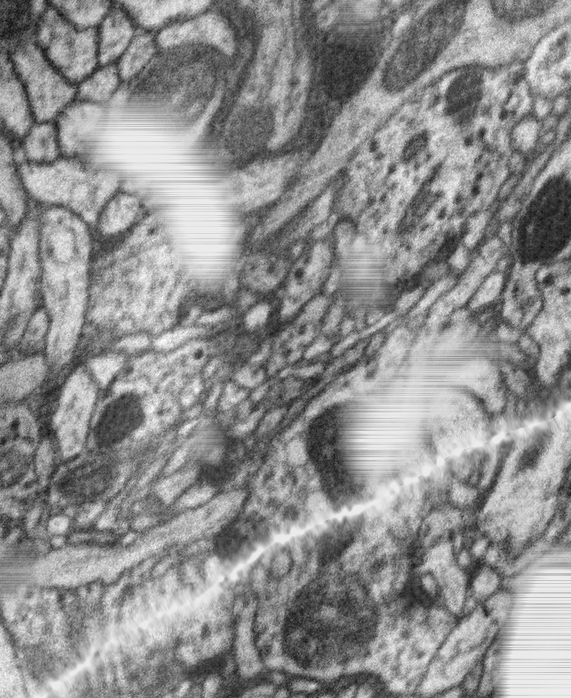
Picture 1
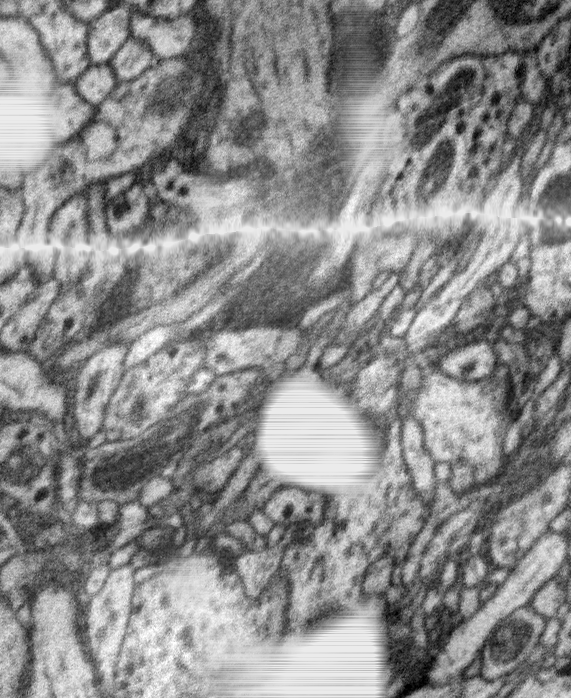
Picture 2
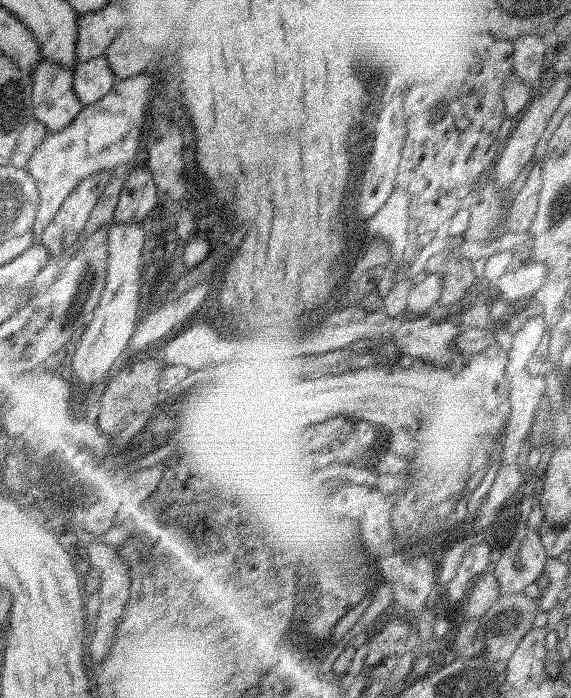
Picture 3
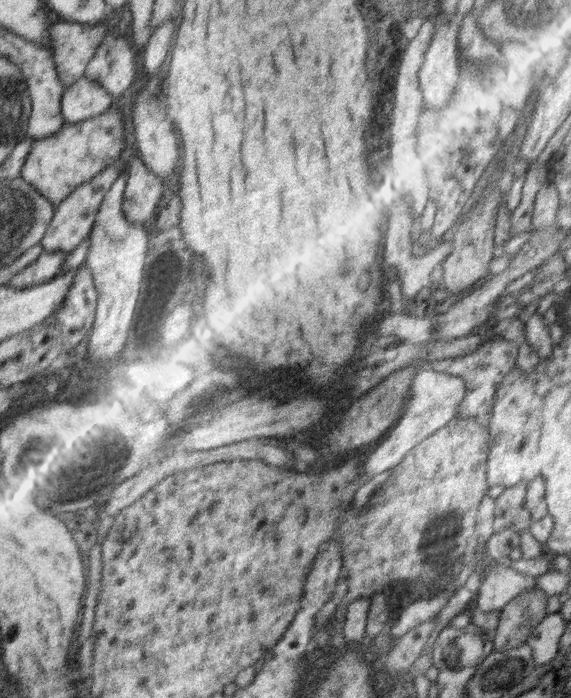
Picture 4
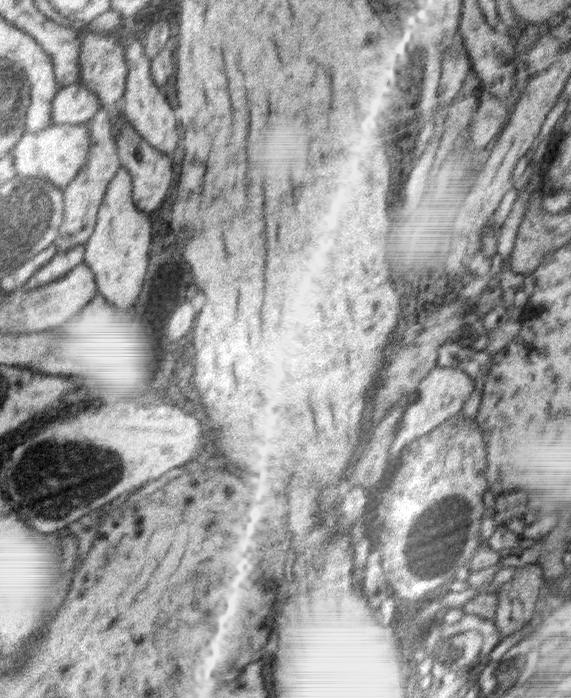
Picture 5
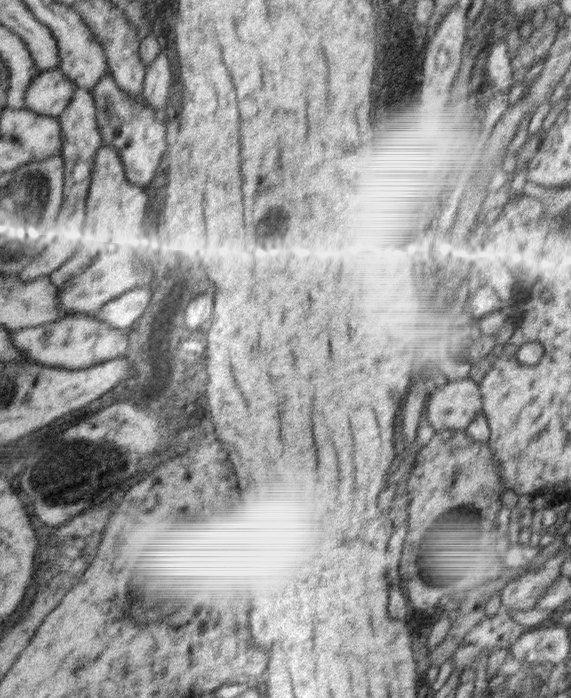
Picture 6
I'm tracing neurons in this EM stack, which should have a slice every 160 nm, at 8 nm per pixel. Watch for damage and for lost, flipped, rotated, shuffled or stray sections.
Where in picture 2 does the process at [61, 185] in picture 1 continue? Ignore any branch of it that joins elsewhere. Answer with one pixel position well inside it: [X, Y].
[81, 308]

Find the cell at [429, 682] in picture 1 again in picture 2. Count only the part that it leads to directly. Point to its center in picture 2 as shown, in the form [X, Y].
[462, 646]

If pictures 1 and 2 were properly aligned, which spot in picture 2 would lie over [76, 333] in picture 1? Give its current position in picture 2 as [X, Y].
[94, 327]

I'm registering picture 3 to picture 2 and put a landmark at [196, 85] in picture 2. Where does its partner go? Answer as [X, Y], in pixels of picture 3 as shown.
[198, 79]

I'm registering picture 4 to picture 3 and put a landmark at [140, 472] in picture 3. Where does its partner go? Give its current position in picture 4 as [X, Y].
[154, 471]

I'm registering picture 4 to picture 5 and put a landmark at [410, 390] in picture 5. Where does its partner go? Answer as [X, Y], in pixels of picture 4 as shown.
[415, 391]

